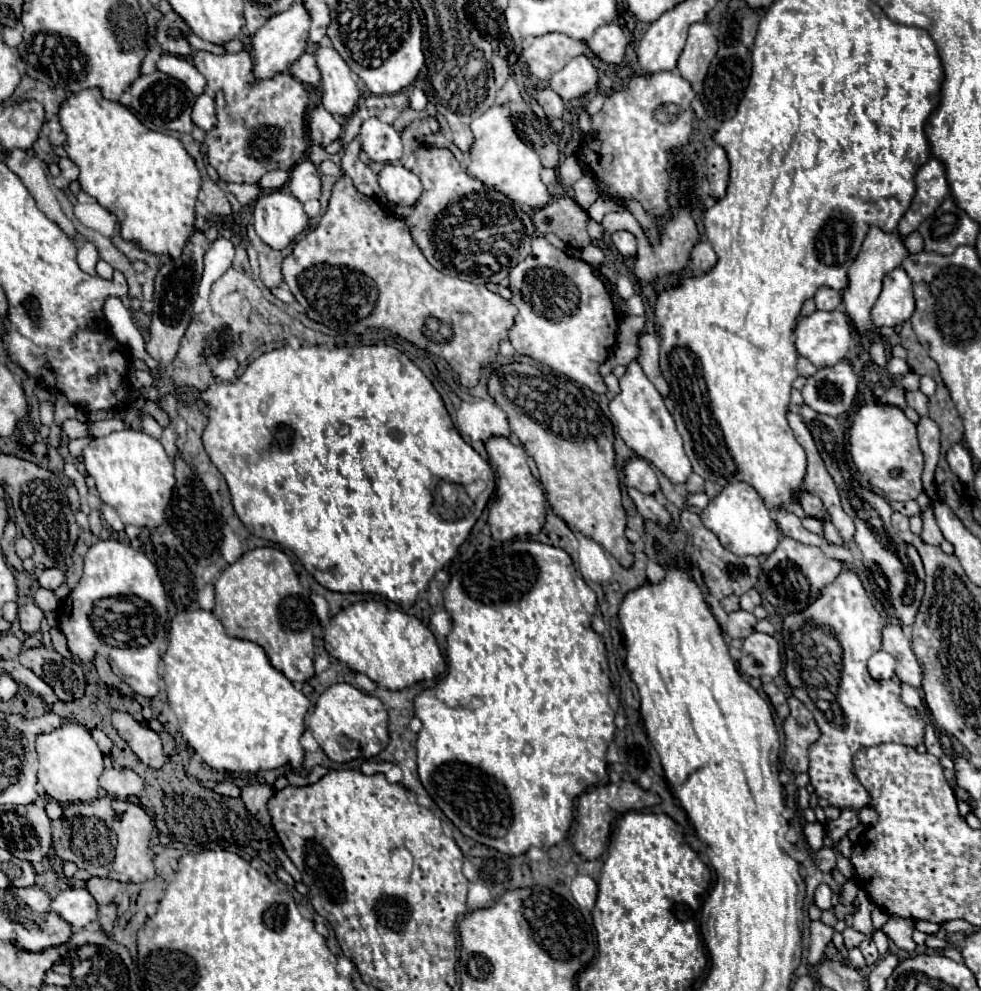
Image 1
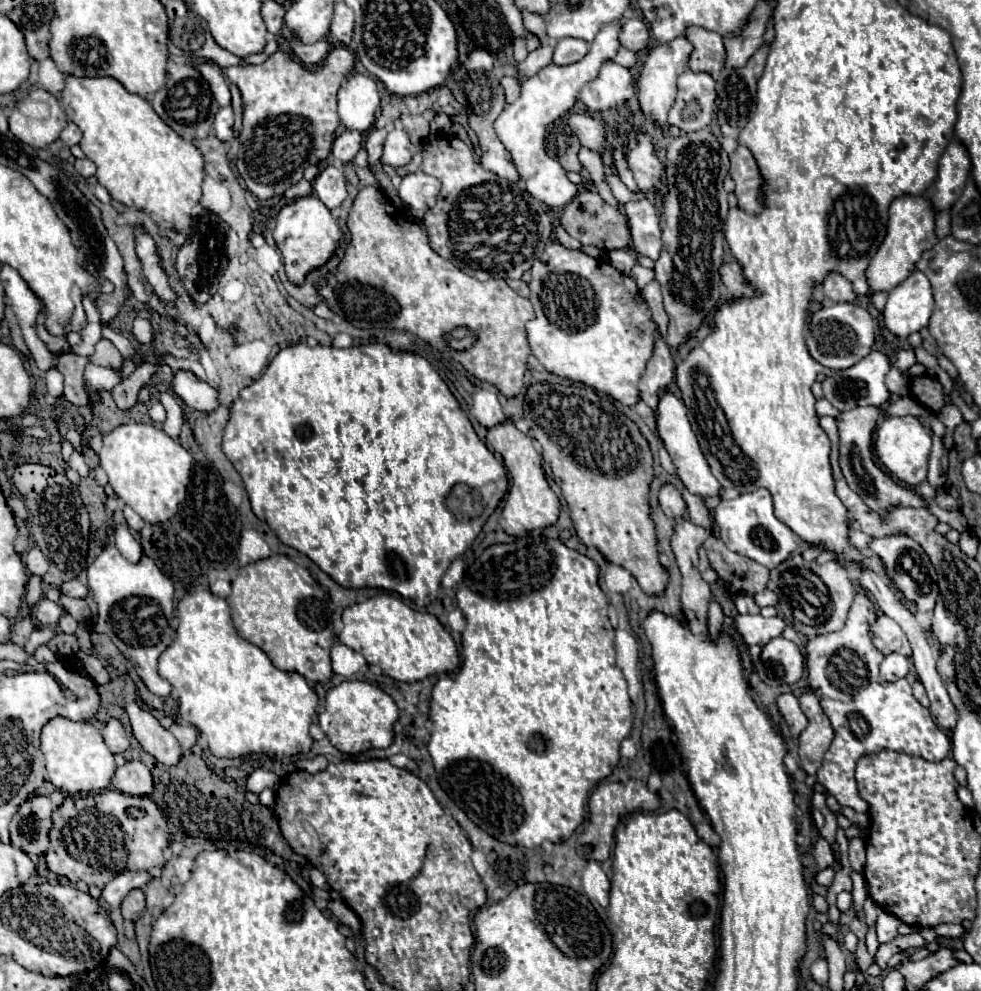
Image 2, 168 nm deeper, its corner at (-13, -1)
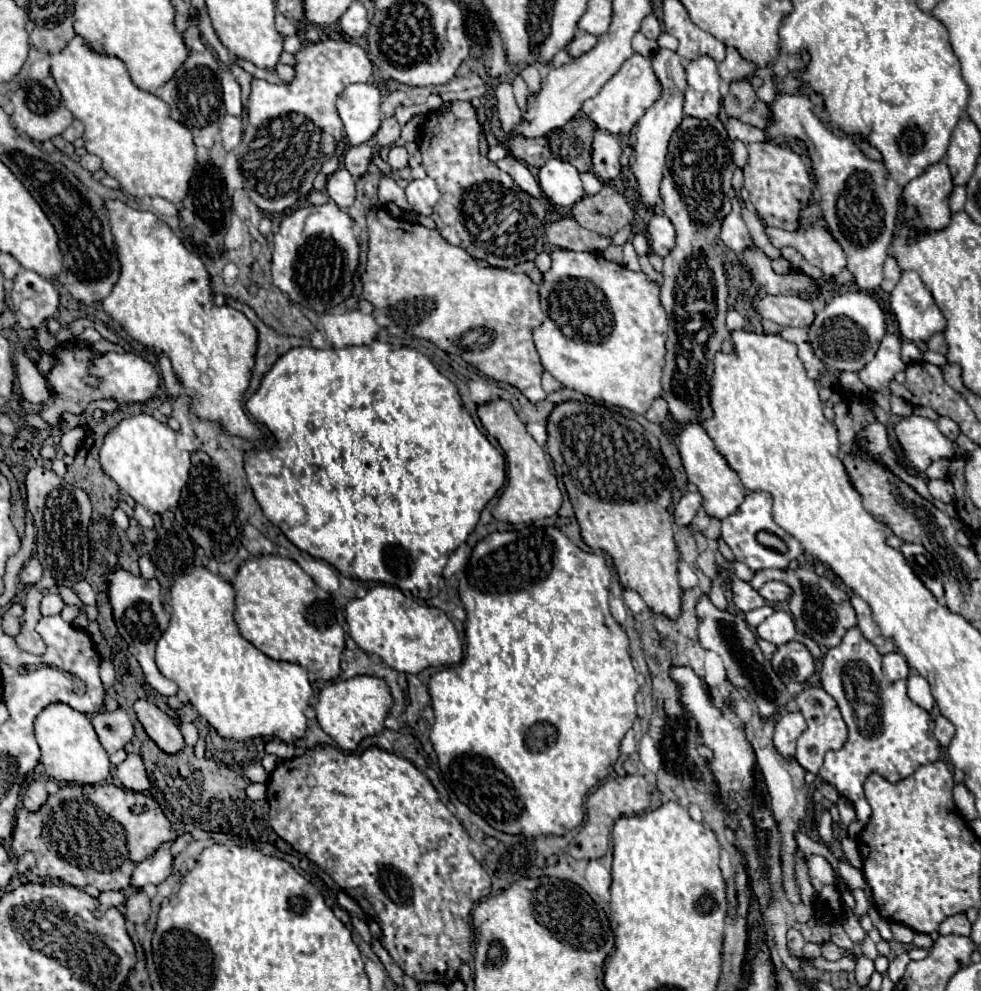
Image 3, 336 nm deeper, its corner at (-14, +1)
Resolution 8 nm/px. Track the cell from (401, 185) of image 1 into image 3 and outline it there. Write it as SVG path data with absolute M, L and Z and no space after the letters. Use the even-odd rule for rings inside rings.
M431 178L409 182L409 186L405 188L405 194L407 194L409 206L417 214L425 214L425 216L431 216L433 206L441 198L441 194L439 194L439 190L437 190L437 186L435 186L435 182Z

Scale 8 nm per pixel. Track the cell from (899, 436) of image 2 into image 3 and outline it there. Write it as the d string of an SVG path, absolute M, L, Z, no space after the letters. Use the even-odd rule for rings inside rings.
M921 416L901 418L895 424L895 438L903 448L905 462L917 472L923 472L935 460L955 454L953 442L939 432L937 424Z

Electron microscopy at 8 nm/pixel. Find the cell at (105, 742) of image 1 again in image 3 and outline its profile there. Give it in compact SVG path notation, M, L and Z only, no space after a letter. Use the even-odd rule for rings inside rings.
M123 710L95 712L95 714L91 714L91 724L93 724L103 748L107 750L107 754L113 754L113 752L125 748L133 738L133 724Z

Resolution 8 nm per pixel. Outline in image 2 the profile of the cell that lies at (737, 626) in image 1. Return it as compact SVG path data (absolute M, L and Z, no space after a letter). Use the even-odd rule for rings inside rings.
M746 614L746 616L738 616L736 618L736 628L742 634L742 638L744 638L746 644L764 646L772 638L782 636L782 632L786 628L786 622L780 616L764 618L760 614L756 614L756 616Z

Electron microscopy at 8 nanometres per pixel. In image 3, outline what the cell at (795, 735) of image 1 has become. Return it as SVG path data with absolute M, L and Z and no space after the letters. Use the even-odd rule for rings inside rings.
M805 688L797 698L795 698L795 706L801 710L801 714L807 720L807 730L799 736L797 740L797 752L795 752L795 760L807 770L817 774L819 768L823 766L823 756L827 750L839 750L843 746L843 742L847 740L847 728L845 722L841 718L841 712L835 704L835 700L823 690L823 688Z

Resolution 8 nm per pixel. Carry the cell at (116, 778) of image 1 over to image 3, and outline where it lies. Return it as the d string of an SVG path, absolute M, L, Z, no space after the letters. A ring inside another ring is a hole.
M129 754L127 760L117 766L117 778L125 788L135 792L145 792L151 786L139 754Z

